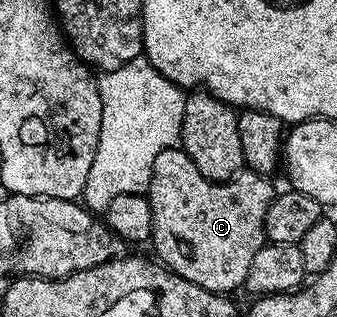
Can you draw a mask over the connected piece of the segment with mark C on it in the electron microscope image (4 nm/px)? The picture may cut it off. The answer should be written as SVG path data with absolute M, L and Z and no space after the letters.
M183 148L158 152L146 195L152 213L150 246L156 249L155 257L173 274L190 280L190 284L198 284L198 288L225 296L231 295L231 290L239 291L246 280L246 272L250 272L254 255L266 244L264 221L274 197L274 189L268 182L271 181L265 175L247 168L227 182L211 182L194 168L194 160L186 156Z

